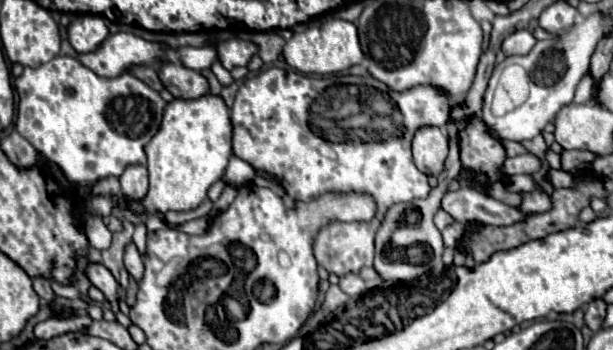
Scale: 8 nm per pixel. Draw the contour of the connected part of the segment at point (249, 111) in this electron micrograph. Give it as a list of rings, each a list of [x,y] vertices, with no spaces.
[[[270,67],[244,79],[232,105],[232,127],[234,127],[234,155],[248,161],[254,169],[262,169],[276,177],[292,199],[312,199],[326,191],[366,191],[372,193],[378,203],[378,213],[370,223],[332,223],[320,229],[314,243],[314,257],[320,267],[328,273],[344,277],[348,273],[360,273],[362,267],[374,265],[374,233],[386,217],[390,205],[426,197],[430,193],[428,177],[420,173],[412,159],[410,141],[422,125],[446,127],[450,121],[450,109],[462,105],[448,93],[432,85],[416,85],[408,91],[392,91],[382,81],[368,77],[344,77],[330,81],[328,77],[308,77],[292,69]]]

